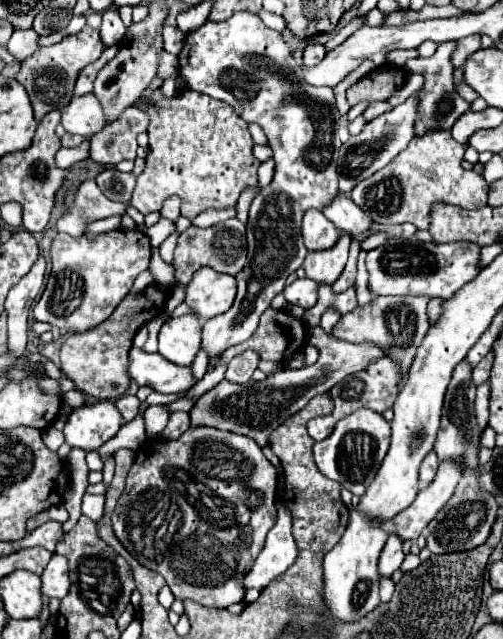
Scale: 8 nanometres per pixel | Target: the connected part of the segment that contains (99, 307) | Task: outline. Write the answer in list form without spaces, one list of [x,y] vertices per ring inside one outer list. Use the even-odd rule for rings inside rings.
[[[111,230],[97,236],[73,238],[57,234],[51,244],[53,270],[33,316],[61,330],[85,332],[105,322],[129,294],[135,278],[149,266],[151,244],[141,230]]]

